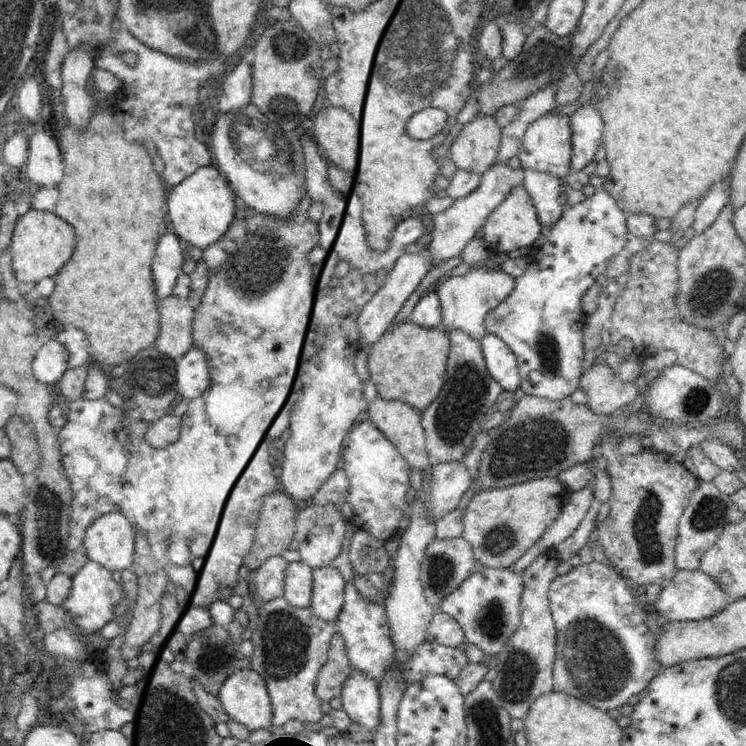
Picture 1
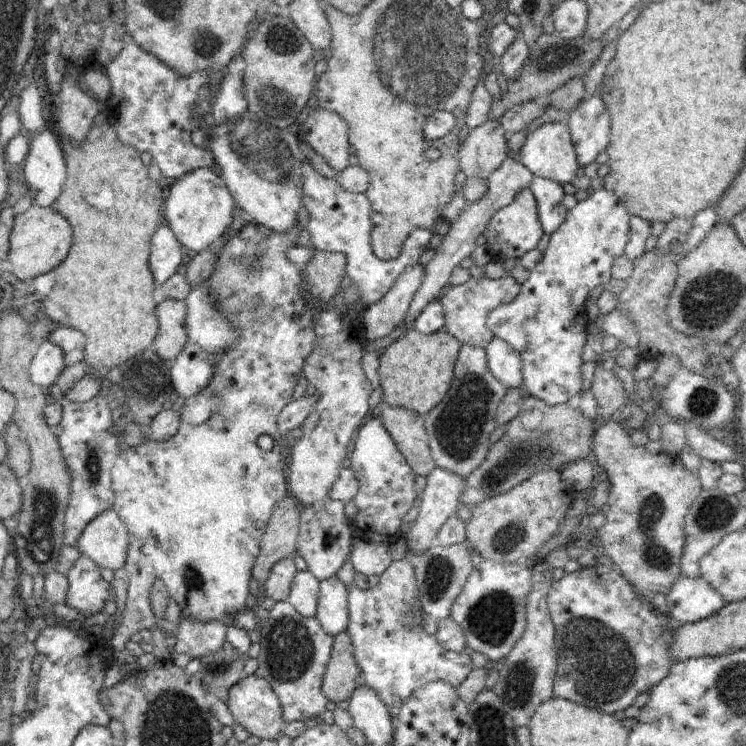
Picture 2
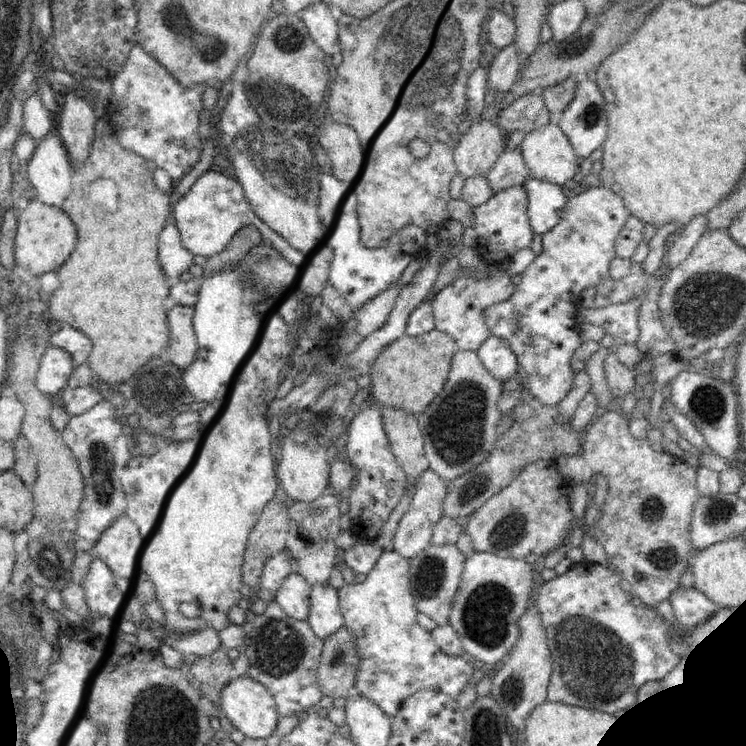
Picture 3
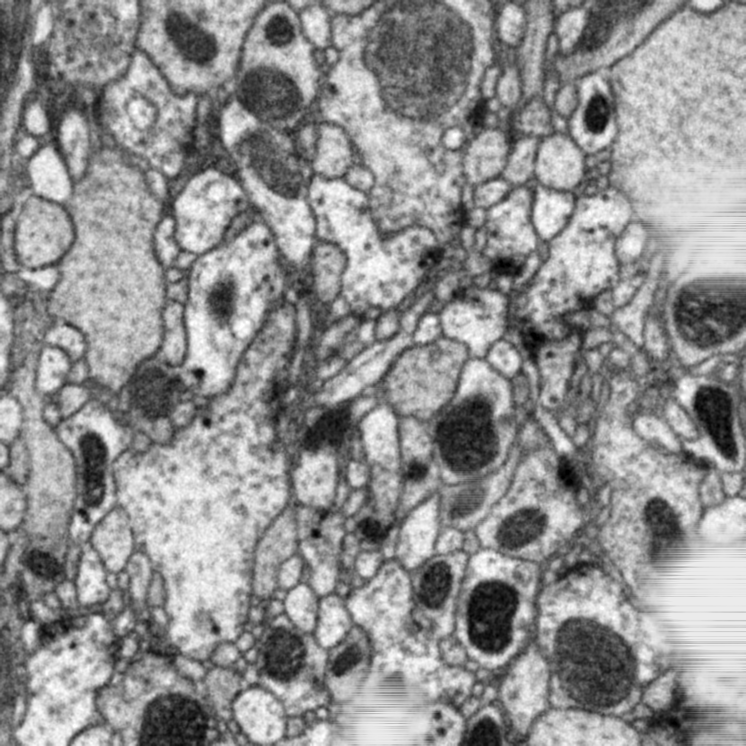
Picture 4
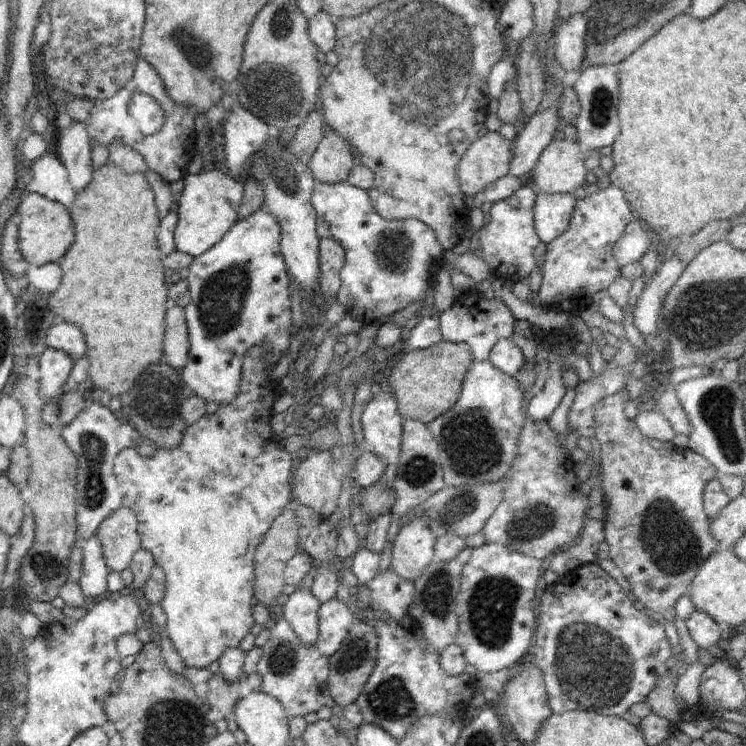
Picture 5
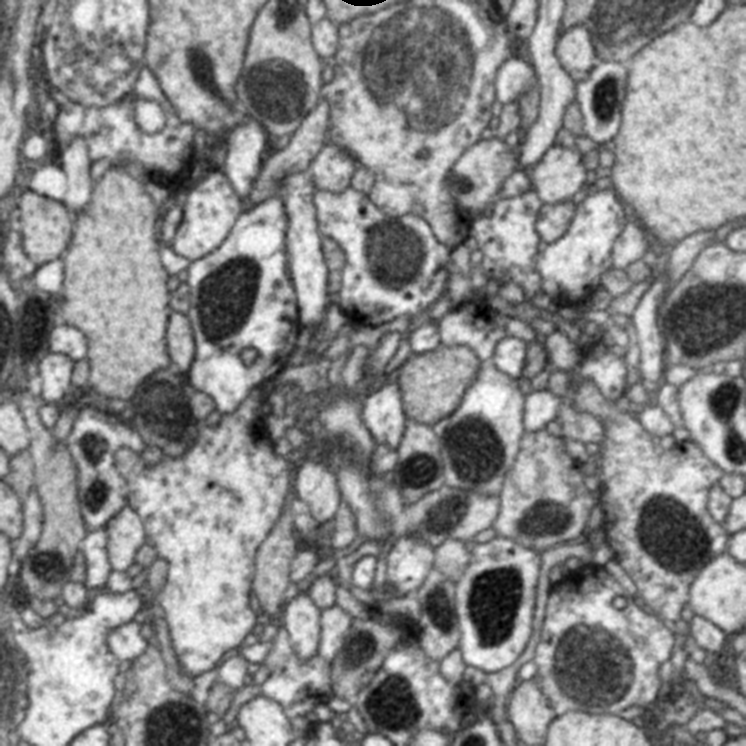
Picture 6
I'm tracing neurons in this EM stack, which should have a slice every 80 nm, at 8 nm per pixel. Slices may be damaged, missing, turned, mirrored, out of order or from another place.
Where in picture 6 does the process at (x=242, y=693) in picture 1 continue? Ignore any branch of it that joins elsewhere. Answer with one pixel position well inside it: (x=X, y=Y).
(x=266, y=725)

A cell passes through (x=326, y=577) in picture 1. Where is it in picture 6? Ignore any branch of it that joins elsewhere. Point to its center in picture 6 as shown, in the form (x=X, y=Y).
(x=335, y=625)

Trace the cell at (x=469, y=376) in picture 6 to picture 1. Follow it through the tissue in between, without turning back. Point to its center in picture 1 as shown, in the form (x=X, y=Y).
(x=410, y=364)

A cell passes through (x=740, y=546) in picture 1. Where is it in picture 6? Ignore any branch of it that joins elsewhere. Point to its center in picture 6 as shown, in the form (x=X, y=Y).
(x=730, y=595)

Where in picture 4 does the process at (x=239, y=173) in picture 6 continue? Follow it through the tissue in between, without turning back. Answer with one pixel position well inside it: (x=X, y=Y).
(x=236, y=124)

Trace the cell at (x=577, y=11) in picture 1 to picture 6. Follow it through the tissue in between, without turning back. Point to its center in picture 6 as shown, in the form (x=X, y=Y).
(x=576, y=53)

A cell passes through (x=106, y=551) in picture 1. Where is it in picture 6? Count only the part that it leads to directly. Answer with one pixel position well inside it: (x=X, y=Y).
(x=126, y=535)

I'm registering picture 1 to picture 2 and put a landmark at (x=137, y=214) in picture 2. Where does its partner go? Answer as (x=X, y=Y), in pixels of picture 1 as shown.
(x=142, y=216)

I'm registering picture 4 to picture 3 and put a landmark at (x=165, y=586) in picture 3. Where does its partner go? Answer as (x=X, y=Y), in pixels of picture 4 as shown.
(x=178, y=592)

